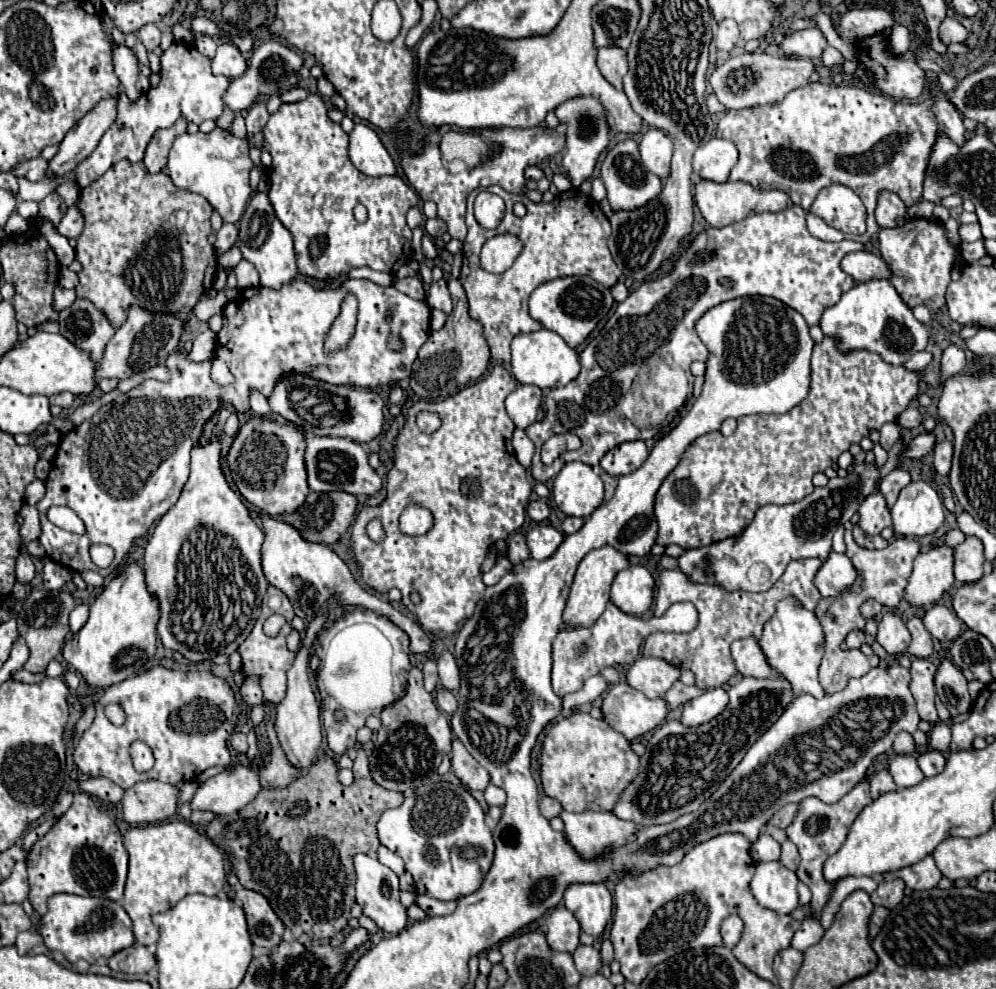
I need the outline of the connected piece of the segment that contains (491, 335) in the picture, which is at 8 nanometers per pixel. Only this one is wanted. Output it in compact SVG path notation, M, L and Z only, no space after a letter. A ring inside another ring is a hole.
M492 185L492 187L478 187L474 189L470 195L468 195L468 209L466 209L466 227L468 227L468 235L464 239L464 265L462 265L462 275L460 275L460 283L462 287L466 289L466 295L468 295L468 303L470 303L470 315L474 319L478 319L482 325L484 325L484 335L486 335L486 341L490 345L490 351L492 351L492 359L508 365L510 363L510 341L520 335L520 333L530 333L530 331L538 331L542 329L542 325L538 321L534 321L528 313L528 297L530 293L550 281L550 279L558 279L558 277L568 277L568 275L590 275L594 277L598 283L602 283L604 287L612 287L618 277L620 277L620 269L616 267L616 263L612 261L612 255L608 251L608 237L610 237L610 221L606 219L606 215L602 213L600 205L592 199L592 197L586 197L584 193L580 193L578 189L570 189L566 193L560 193L556 195L556 199L552 203L532 203L524 193L508 193L504 191L502 187L498 185ZM480 191L490 191L490 193L496 193L504 199L506 203L506 215L502 219L502 223L488 231L488 229L482 229L476 219L474 219L474 213L472 213L472 203L474 203L474 197L480 193ZM516 201L522 201L524 207L526 207L526 215L520 219L512 213L512 205ZM500 233L518 233L518 239L524 243L520 255L514 259L512 267L500 275L496 273L488 273L480 267L480 249L482 245L490 239L490 237L496 237Z

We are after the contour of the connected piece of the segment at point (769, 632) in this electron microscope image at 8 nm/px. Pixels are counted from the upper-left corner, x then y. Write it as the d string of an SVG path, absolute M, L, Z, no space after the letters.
M796 597L782 599L776 605L774 617L764 625L764 635L760 639L760 647L766 653L770 667L792 683L796 695L800 695L800 693L810 693L814 697L824 695L824 689L818 683L818 667L820 667L820 659L824 655L824 631L820 627L818 617L814 615L814 611L800 607L800 601Z

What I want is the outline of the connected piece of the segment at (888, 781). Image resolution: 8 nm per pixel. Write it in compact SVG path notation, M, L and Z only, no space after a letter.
M886 769L876 771L876 773L870 777L870 791L872 791L872 797L874 797L874 799L878 799L878 797L884 795L884 793L896 791L896 785L894 785L894 779L892 779L890 771L886 771Z

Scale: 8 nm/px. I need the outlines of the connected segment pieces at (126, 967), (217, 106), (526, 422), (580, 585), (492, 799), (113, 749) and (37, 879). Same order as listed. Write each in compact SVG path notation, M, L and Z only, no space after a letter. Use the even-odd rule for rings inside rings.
M134 943L128 949L118 951L108 959L108 965L112 971L122 973L148 973L152 967L156 967L156 957L140 943Z
M172 43L170 49L162 55L162 79L156 87L152 87L148 93L140 95L140 99L130 105L126 93L120 93L118 99L118 117L116 123L104 133L100 139L98 147L90 157L86 157L74 171L76 183L82 187L88 187L92 181L102 177L112 165L116 165L122 159L128 159L132 163L142 161L144 151L148 141L152 139L154 131L160 127L170 127L176 123L178 115L184 115L192 123L202 123L206 119L216 121L226 103L222 99L224 91L228 89L230 79L224 75L212 75L210 71L210 59L204 59L202 53L194 45L182 45L182 43Z
M518 385L514 393L506 399L506 411L518 429L530 427L542 403L542 389L536 385Z
M604 545L600 549L590 551L578 565L578 571L574 575L574 583L570 587L570 595L566 601L566 609L562 615L562 621L568 629L576 629L576 627L590 627L592 623L596 623L596 619L604 613L606 603L610 601L610 583L614 581L616 573L626 569L630 565L628 557L622 555L620 551L616 551L610 545Z
M488 785L484 789L484 799L488 805L502 805L506 802L506 793L496 785Z
M156 665L154 669L148 669L118 685L104 689L104 695L96 703L96 719L94 719L92 727L88 731L84 731L82 739L78 741L78 747L74 749L74 763L88 777L106 777L106 779L114 781L116 785L120 785L122 789L128 789L134 783L146 781L146 779L158 779L164 783L182 785L186 781L194 781L208 767L214 767L214 765L228 767L230 765L228 739L234 733L234 727L238 725L238 717L240 717L240 709L238 709L234 691L224 679L216 677L210 671L172 671L162 665ZM108 703L118 703L124 709L124 713L126 713L124 725L116 727L106 719L104 707ZM136 739L148 743L156 757L154 767L146 773L138 773L130 761L128 749L130 749L130 743Z
M74 793L74 803L56 821L56 825L30 849L26 857L30 903L44 915L48 897L56 893L74 893L88 897L106 897L120 901L124 897L124 883L128 873L128 853L122 845L122 835L116 823L102 811L88 793Z

